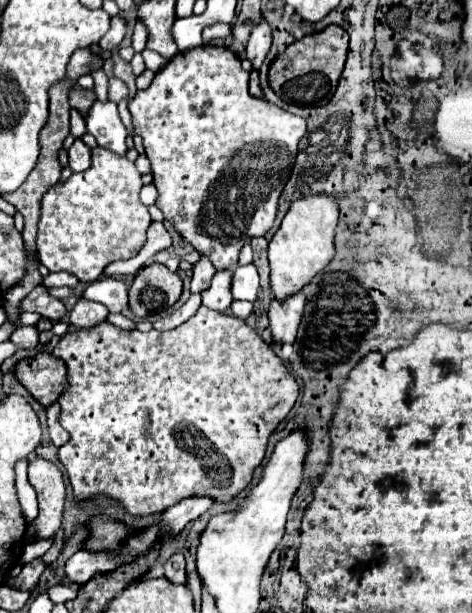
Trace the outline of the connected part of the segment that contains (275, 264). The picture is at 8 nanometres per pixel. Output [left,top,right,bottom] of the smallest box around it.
[268,194,338,300]

